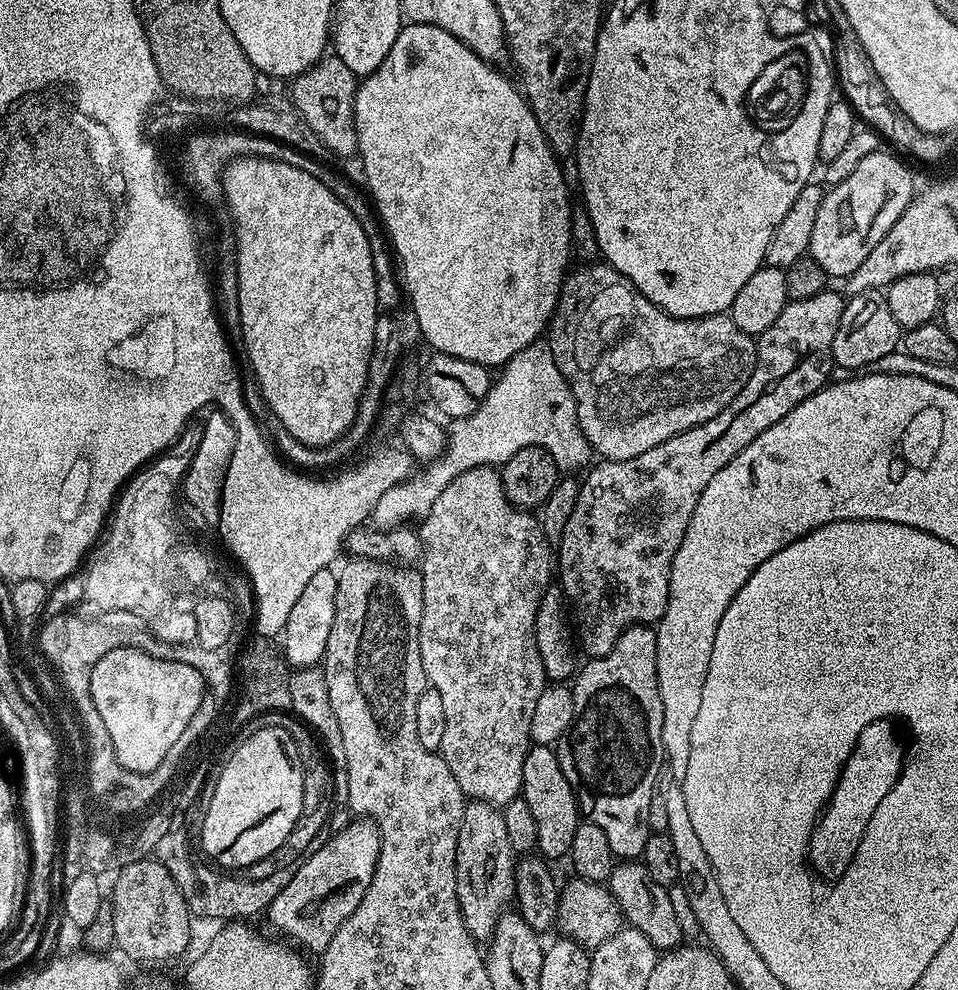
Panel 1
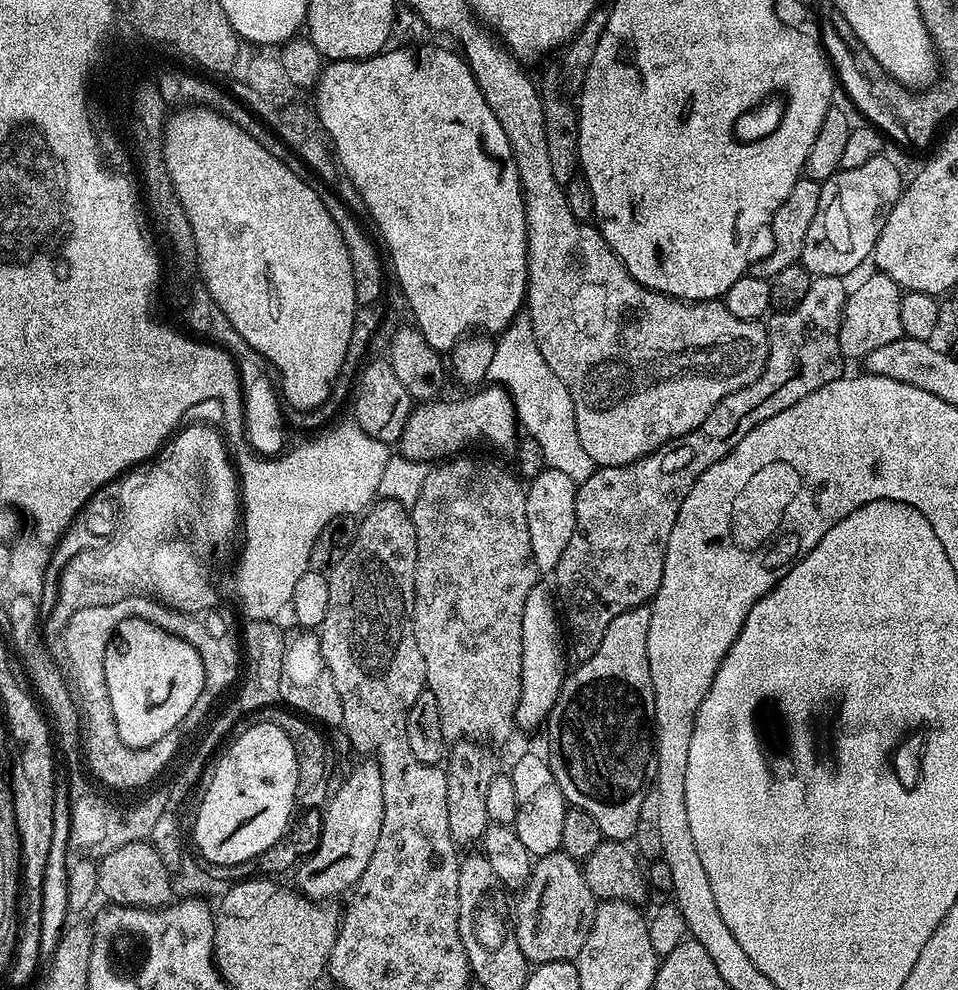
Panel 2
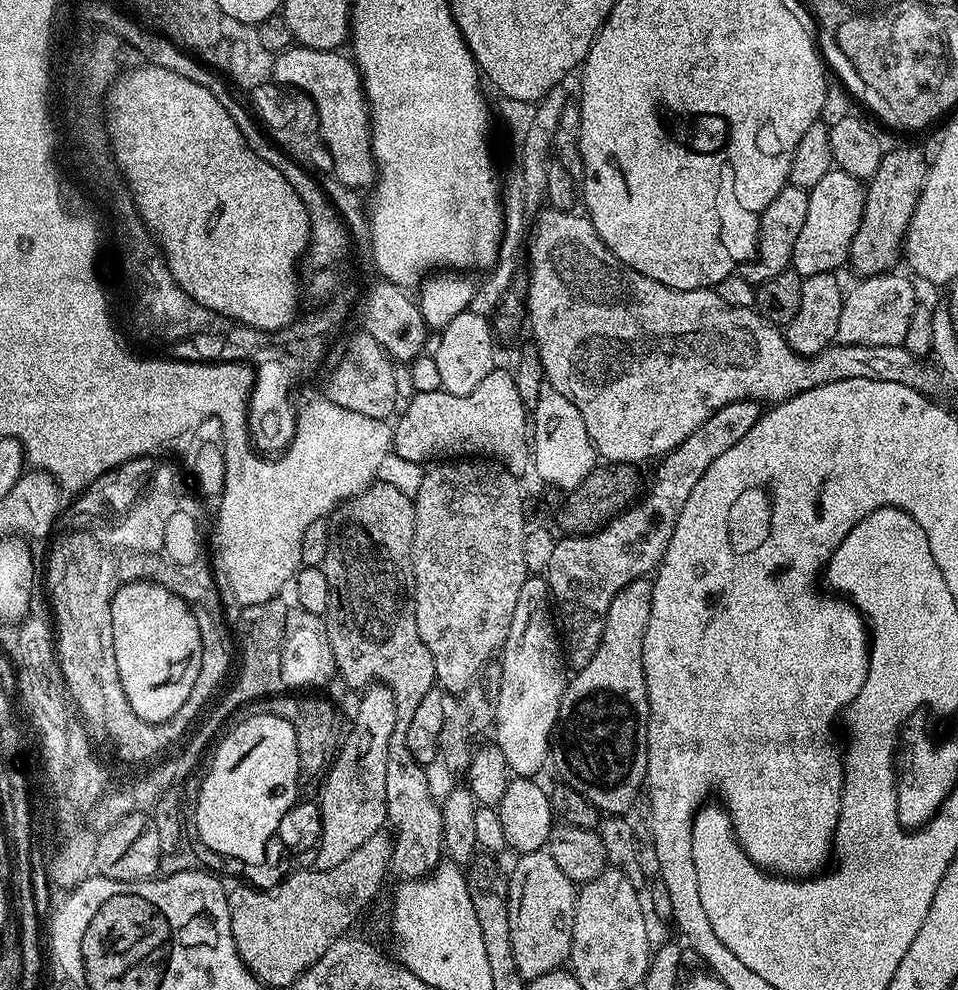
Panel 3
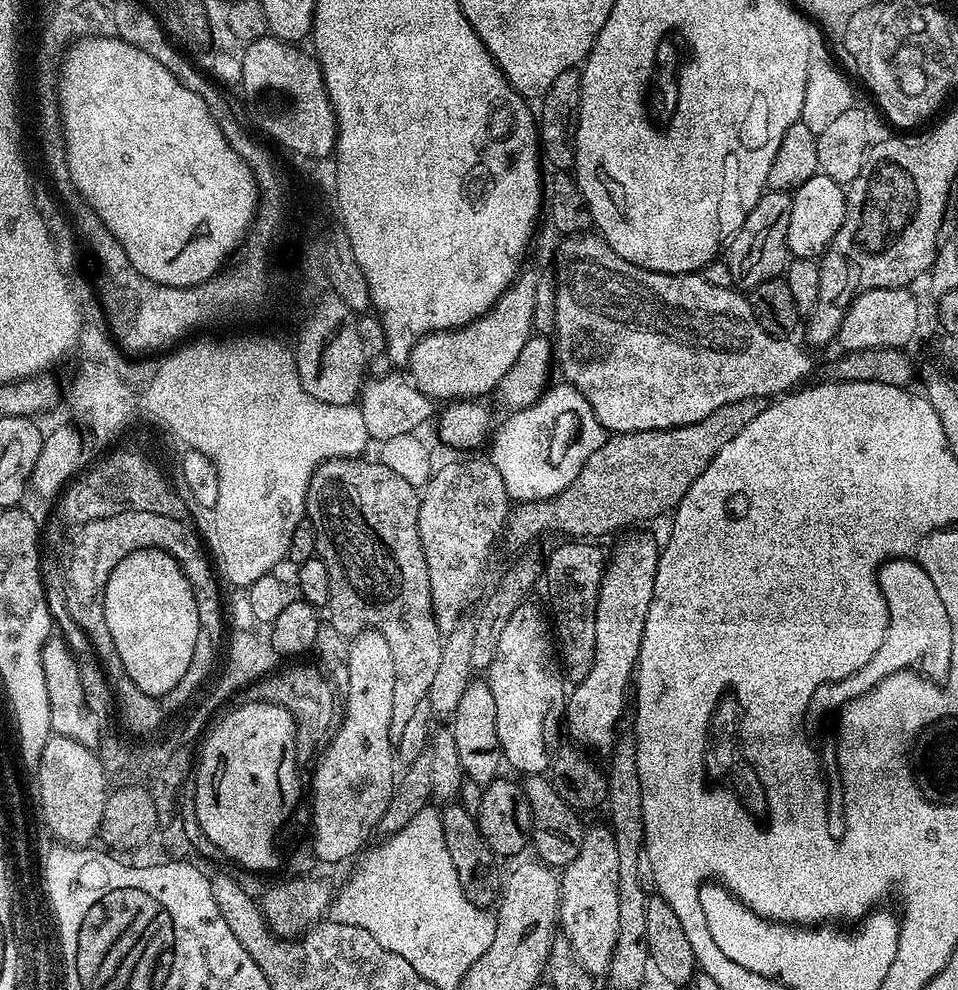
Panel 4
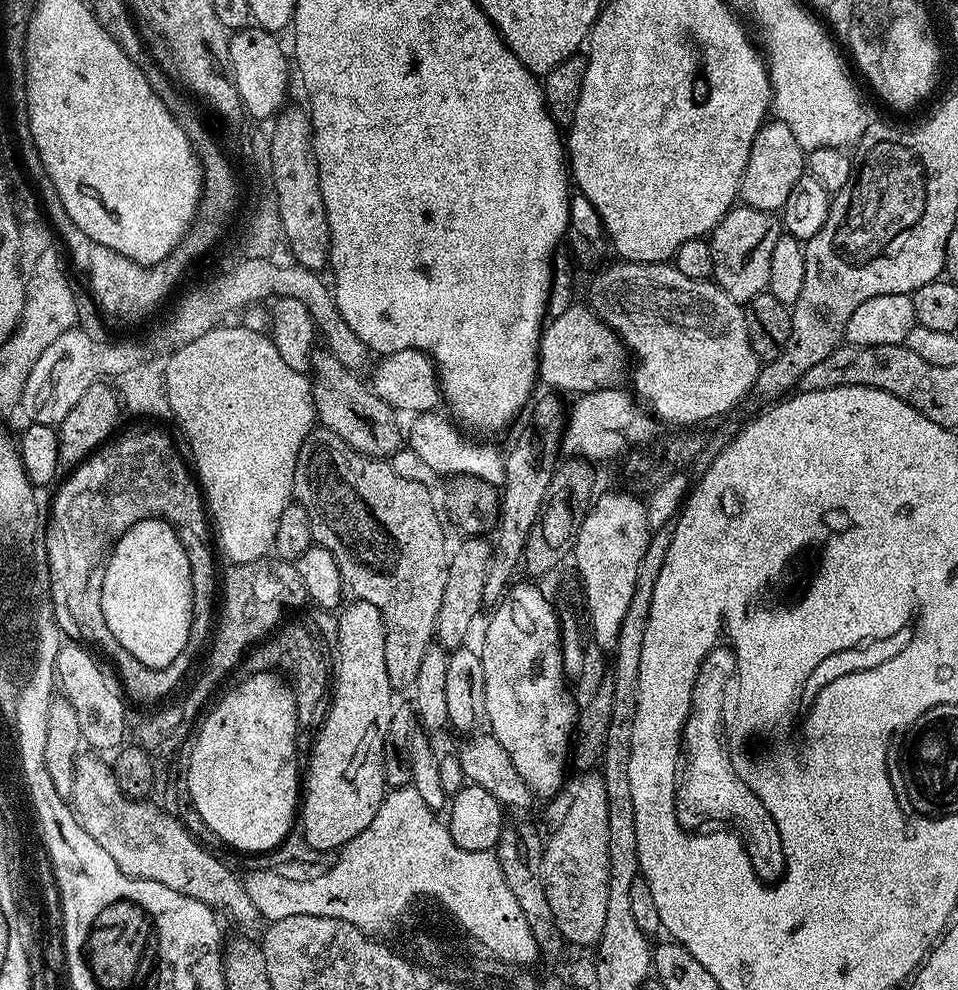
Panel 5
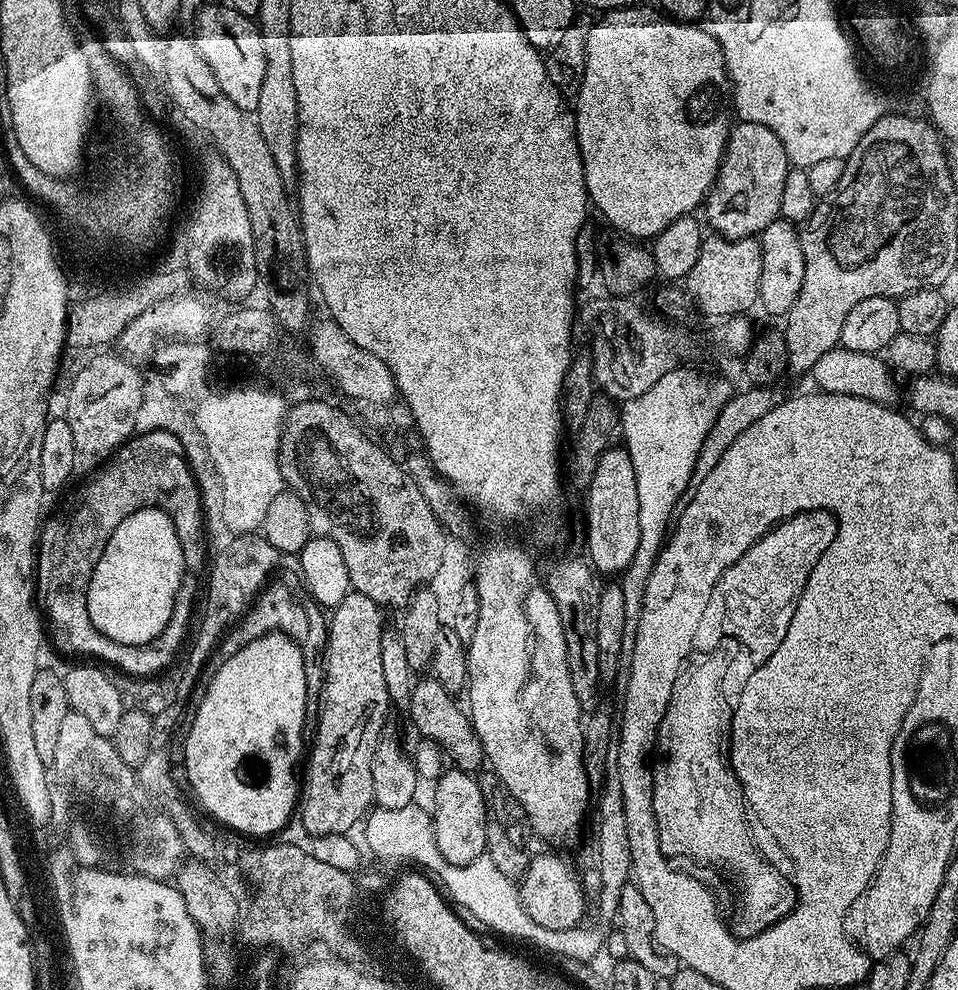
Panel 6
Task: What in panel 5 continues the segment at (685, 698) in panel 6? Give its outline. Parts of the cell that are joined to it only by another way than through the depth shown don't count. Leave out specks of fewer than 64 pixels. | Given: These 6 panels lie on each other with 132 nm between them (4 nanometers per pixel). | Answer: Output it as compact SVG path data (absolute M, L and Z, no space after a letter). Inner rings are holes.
M728 646L713 648L698 670L696 687L692 689L692 708L684 724L682 775L676 786L676 817L685 830L731 826L742 837L759 880L775 882L784 874L784 851L778 826L774 826L774 818L770 818L766 806L762 806L760 799L739 777L730 755L729 741L728 744L724 741L724 690L736 675L736 655Z

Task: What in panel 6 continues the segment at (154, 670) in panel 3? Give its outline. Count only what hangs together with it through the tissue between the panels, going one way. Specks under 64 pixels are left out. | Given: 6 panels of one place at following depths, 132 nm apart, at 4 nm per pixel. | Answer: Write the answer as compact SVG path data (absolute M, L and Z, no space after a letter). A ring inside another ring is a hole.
M147 507L138 509L136 513L126 517L118 530L114 530L114 534L104 544L102 550L102 558L98 558L98 566L94 570L94 574L90 578L90 586L88 587L88 609L90 610L90 622L94 622L94 626L106 638L110 638L114 642L122 642L123 644L139 644L141 646L150 644L157 640L166 630L166 622L170 622L170 614L174 610L174 602L180 588L180 584L185 577L185 568L183 560L183 552L178 542L178 534L175 533L174 522L160 508Z

